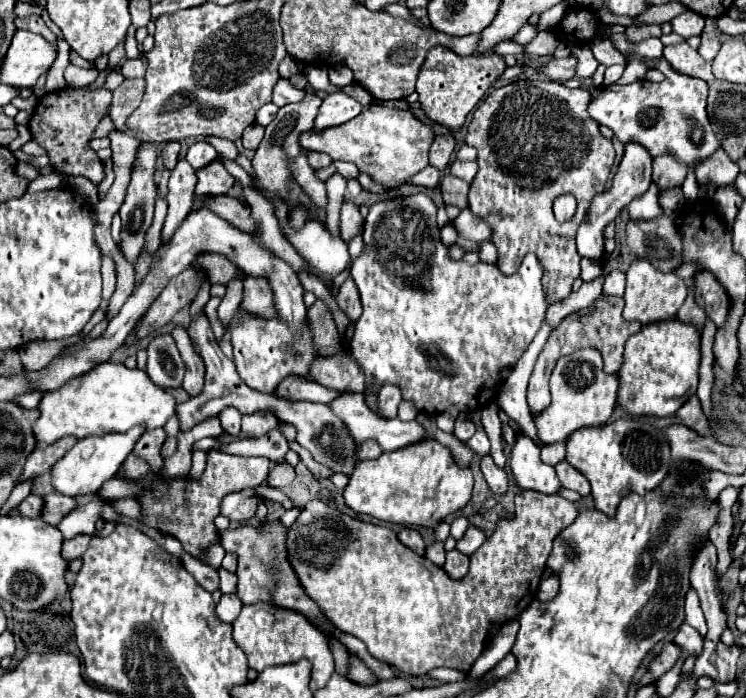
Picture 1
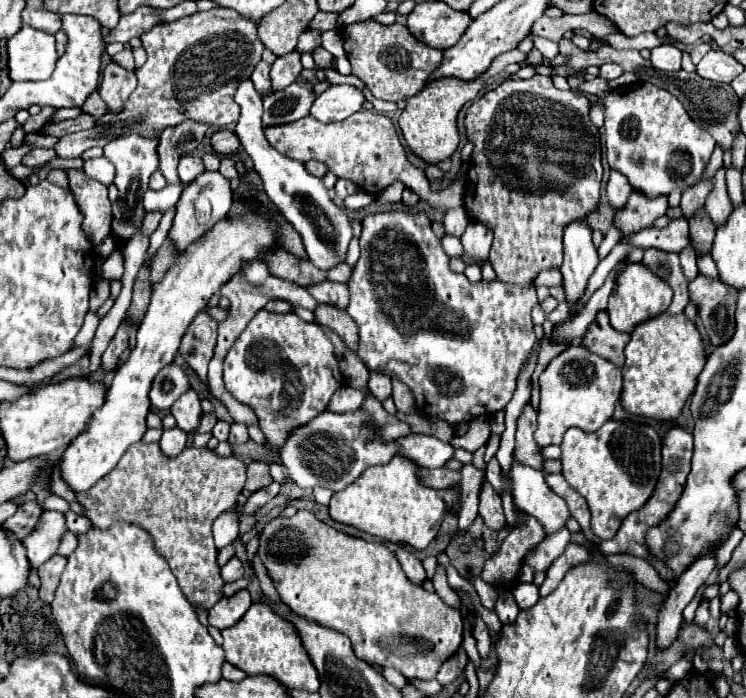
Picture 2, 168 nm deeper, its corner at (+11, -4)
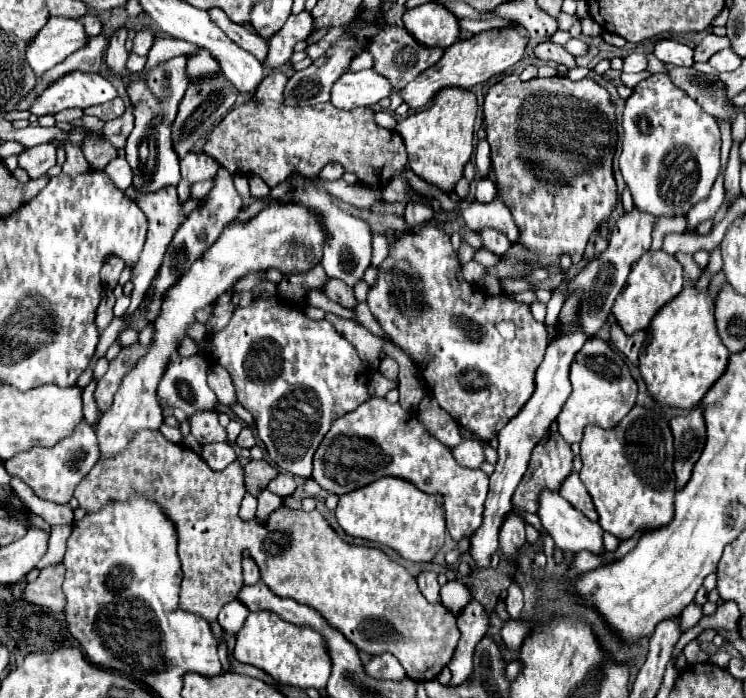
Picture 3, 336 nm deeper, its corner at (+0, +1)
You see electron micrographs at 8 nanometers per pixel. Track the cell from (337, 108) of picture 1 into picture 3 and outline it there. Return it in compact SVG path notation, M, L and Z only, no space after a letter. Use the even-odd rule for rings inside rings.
M359 70L343 74L331 90L331 104L339 110L353 110L359 106L373 106L381 98L391 94L391 84L387 78L375 70Z

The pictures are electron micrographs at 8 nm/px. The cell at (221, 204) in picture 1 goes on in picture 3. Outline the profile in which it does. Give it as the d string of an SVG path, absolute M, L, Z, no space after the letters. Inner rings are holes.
M327 278L325 284L323 284L323 292L325 292L331 300L343 304L345 308L353 308L353 306L357 304L357 300L355 300L355 296L353 296L353 288L347 286L345 282L339 282L337 278Z

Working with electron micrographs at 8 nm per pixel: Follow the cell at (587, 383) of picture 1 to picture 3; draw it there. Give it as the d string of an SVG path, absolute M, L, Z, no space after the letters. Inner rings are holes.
M589 338L579 350L579 354L575 354L569 378L573 384L573 392L557 418L559 434L569 444L581 442L583 428L587 424L595 424L599 428L613 428L635 404L637 382L631 378L621 354L617 354L611 344L601 338Z

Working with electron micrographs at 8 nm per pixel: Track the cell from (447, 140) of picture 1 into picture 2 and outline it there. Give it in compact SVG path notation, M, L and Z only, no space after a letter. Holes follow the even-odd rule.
M397 181L393 183L392 185L386 187L386 189L380 191L377 193L377 200L382 203L396 203L400 202L402 199L402 193L405 189L405 185Z

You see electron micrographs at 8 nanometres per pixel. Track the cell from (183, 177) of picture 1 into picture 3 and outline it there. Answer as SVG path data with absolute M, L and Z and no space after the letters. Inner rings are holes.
M223 76L203 78L197 84L189 84L189 88L179 104L177 118L173 122L173 148L175 148L179 158L183 158L185 154L189 154L193 150L197 140L203 138L203 132L213 130L213 126L233 108L237 96L239 96L239 92L235 90L235 86Z

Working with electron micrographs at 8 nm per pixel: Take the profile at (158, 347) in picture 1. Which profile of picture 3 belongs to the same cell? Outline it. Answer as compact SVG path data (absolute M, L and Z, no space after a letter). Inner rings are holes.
M201 356L171 360L159 384L159 400L171 408L181 408L185 414L217 408L217 398L207 386L207 360Z

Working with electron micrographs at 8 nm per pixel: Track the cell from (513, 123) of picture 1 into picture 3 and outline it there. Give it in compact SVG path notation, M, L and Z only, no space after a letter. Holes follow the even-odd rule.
M517 74L505 76L501 82L493 84L485 96L483 104L483 126L487 132L487 142L491 144L491 166L495 170L497 178L497 198L505 202L505 206L511 210L515 224L519 228L519 244L525 248L525 252L537 256L537 258L547 258L549 262L559 262L561 256L571 256L573 264L577 264L583 258L583 250L587 240L591 238L593 230L599 228L603 220L611 216L611 212L617 206L617 188L615 188L615 178L613 178L613 154L617 146L617 122L615 122L615 106L609 98L609 92L597 84L593 78L583 78L579 82L573 82L563 76L553 76L553 78L533 78L529 82L519 80Z

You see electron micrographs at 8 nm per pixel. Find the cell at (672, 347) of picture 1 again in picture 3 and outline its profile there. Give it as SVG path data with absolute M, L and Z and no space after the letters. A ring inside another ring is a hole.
M683 288L655 318L651 320L649 340L639 356L639 372L647 384L649 396L661 406L693 408L701 402L713 382L725 372L729 350L721 344L715 328L713 298L697 294L695 288Z

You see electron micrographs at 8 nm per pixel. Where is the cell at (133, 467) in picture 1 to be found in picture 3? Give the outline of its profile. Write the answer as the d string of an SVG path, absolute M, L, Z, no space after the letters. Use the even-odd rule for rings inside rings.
M141 430L139 434L135 434L127 450L123 450L117 458L97 462L87 478L83 478L83 482L75 488L75 498L87 514L97 512L111 502L125 502L133 496L143 496L163 508L175 528L179 528L179 558L185 574L179 606L183 610L199 614L209 622L217 622L223 604L235 600L239 594L240 575L237 572L241 574L241 554L243 550L247 550L255 558L261 570L261 580L271 588L271 592L319 610L327 618L327 622L343 632L359 650L371 656L391 652L399 658L411 680L423 682L437 678L437 674L451 662L461 638L457 618L443 606L443 602L427 602L415 578L403 566L393 562L379 548L345 542L317 510L303 512L283 506L269 516L267 524L259 524L257 520L243 522L239 518L242 493L246 493L246 488L243 466L239 460L231 462L219 472L211 470L197 452L183 444L169 442L159 430Z

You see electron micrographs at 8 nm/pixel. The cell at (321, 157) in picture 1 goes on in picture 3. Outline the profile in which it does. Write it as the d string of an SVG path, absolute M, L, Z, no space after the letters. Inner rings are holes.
M337 162L327 164L327 166L319 172L319 178L321 178L321 180L339 180L341 176L343 176L343 166L339 166Z

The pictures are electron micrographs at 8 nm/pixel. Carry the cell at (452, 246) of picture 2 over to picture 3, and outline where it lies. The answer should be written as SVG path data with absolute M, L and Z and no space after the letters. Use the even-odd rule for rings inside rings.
M479 248L479 250L475 250L473 260L477 260L477 262L479 262L479 264L483 264L483 266L493 266L493 264L495 264L499 258L497 258L497 256L493 256L489 250Z

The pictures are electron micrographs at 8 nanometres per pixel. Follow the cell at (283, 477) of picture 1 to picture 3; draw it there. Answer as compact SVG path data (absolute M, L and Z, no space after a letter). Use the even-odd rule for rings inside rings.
M251 460L245 464L245 486L251 496L257 496L267 484L279 474L277 468L273 468L267 460Z

